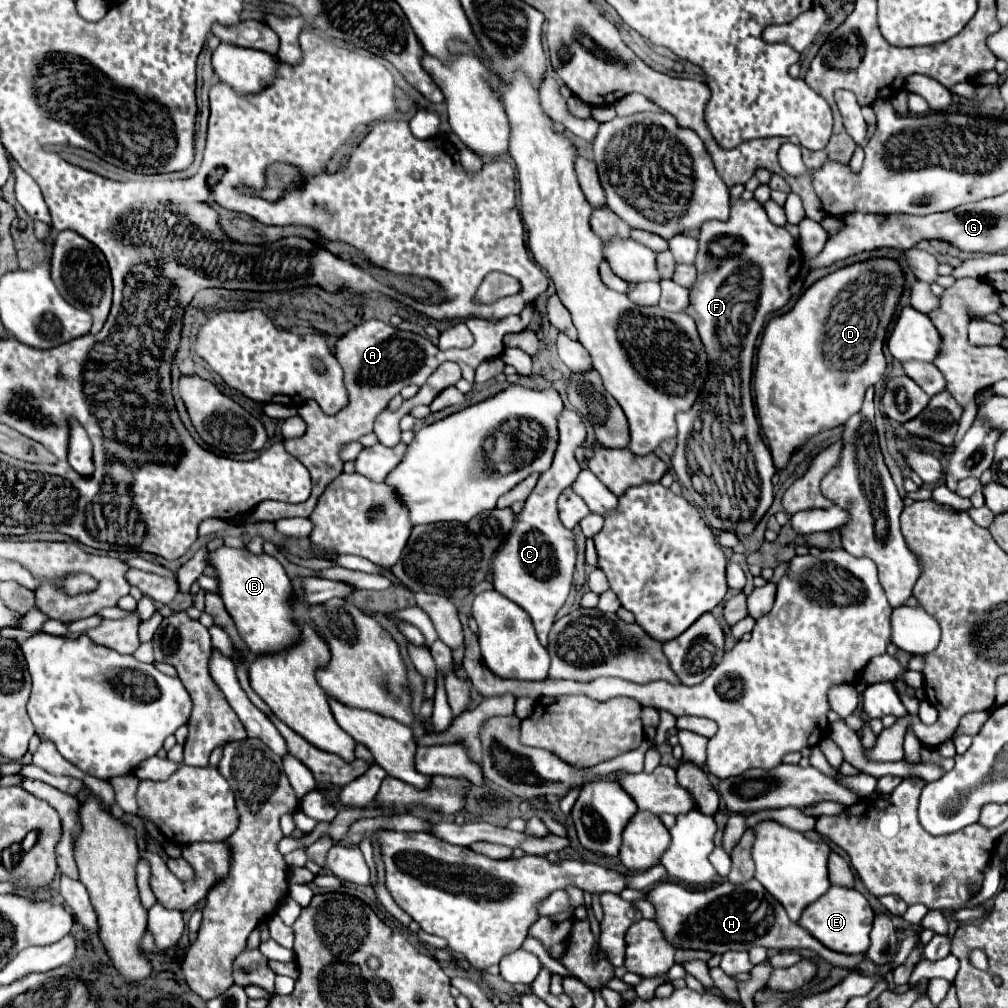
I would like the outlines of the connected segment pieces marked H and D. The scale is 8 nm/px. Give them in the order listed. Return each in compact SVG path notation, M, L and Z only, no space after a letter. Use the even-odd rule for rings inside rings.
M751 879L743 885L733 885L729 881L711 887L711 889L687 889L679 883L663 881L645 893L645 899L655 909L655 923L665 933L665 939L675 949L701 949L709 953L725 951L749 951L751 947L765 947L773 951L795 951L811 949L823 957L833 967L857 969L865 961L865 955L845 955L827 949L823 943L817 943L813 935L801 925L793 927L785 909L777 899L773 899L757 879Z
M877 257L841 267L813 283L789 313L769 319L755 365L755 403L761 431L769 441L775 467L785 467L789 455L811 435L845 423L861 409L867 387L881 381L887 361L883 343L903 295L905 273L897 259Z

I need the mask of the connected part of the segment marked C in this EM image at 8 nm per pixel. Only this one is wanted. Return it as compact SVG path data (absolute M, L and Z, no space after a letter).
M563 411L559 419L559 445L555 451L555 459L549 471L541 473L537 487L525 501L525 509L519 513L515 529L509 533L505 547L501 547L493 559L493 585L495 589L523 607L533 619L537 637L543 645L547 645L549 631L555 623L557 611L567 601L567 595L573 585L575 573L575 535L565 529L559 511L557 499L567 489L573 479L577 479L581 465L575 459L575 449L585 445L587 429L577 411Z

